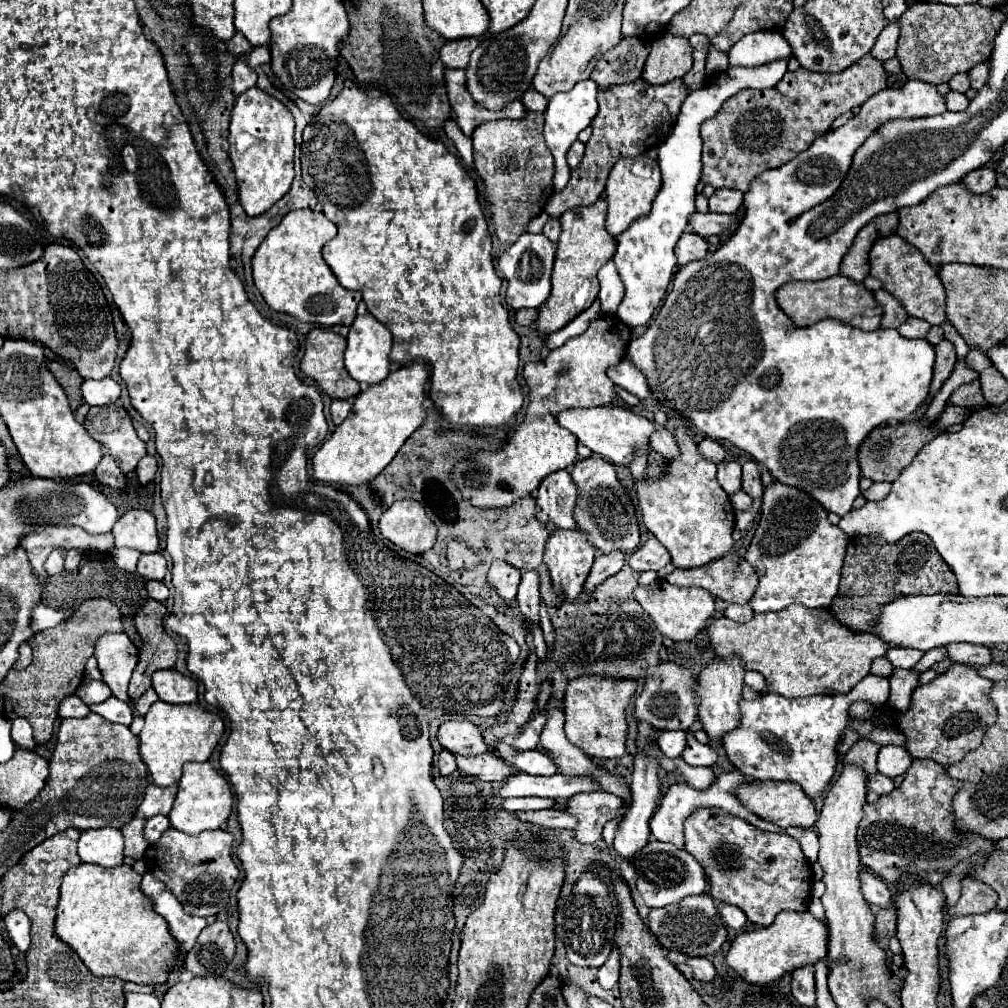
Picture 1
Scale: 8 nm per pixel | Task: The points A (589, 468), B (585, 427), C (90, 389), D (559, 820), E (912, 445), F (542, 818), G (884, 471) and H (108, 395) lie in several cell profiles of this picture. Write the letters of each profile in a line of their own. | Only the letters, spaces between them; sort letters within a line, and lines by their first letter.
A
B
C H
D F
E G

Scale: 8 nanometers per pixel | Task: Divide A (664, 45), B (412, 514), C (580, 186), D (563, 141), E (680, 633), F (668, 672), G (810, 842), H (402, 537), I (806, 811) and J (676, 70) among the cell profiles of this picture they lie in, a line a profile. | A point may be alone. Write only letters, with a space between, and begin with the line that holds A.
A J
B H
C
D
E
F
G
I

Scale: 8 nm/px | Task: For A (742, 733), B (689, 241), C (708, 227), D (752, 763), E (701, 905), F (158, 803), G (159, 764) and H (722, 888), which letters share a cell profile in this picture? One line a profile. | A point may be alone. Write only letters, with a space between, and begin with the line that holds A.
A D
B
C
E
F
G
H

